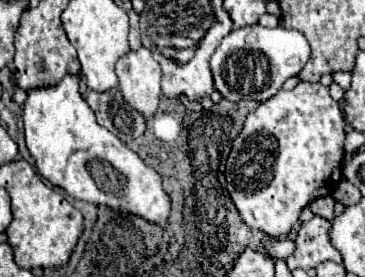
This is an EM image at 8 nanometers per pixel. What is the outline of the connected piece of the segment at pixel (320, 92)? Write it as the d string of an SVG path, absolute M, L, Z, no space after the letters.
M301 81L295 89L281 89L271 99L263 101L253 113L247 115L243 131L233 141L225 179L227 191L239 211L239 217L255 231L269 237L283 237L299 221L299 213L317 197L331 195L341 179L341 159L343 159L343 139L345 139L345 119L337 101L331 99L329 89L321 83Z

